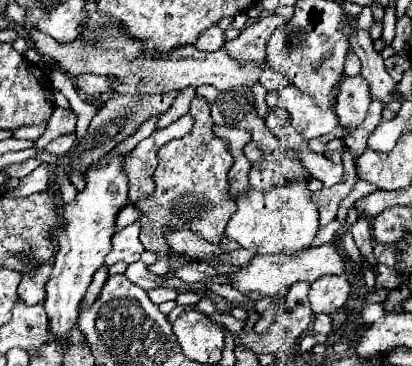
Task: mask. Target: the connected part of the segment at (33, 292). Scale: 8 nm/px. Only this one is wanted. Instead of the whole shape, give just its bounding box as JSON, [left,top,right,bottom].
[17,264,51,306]

